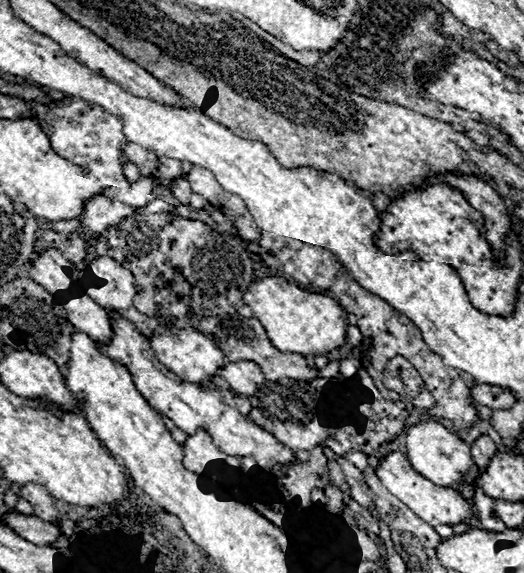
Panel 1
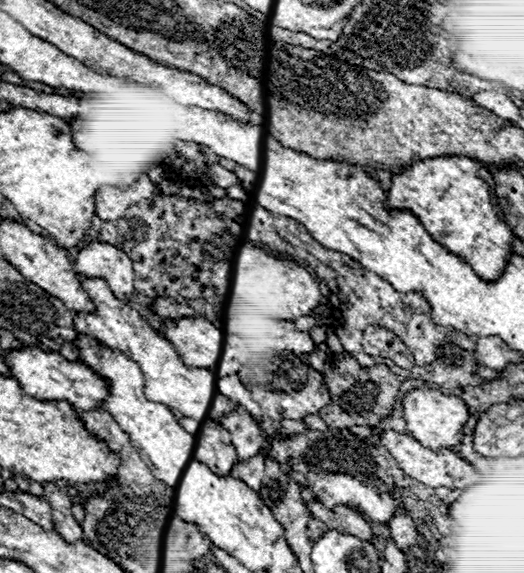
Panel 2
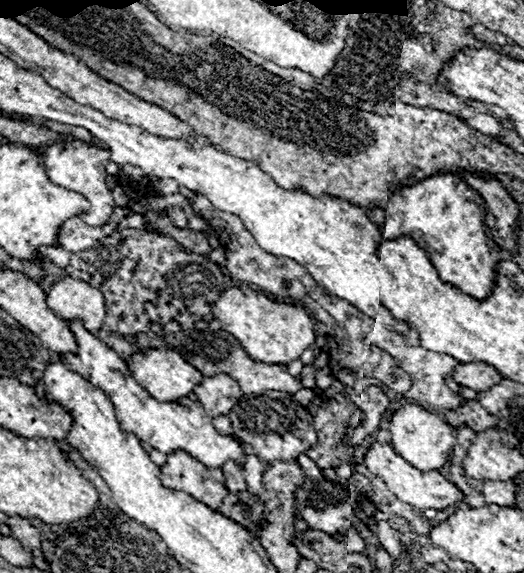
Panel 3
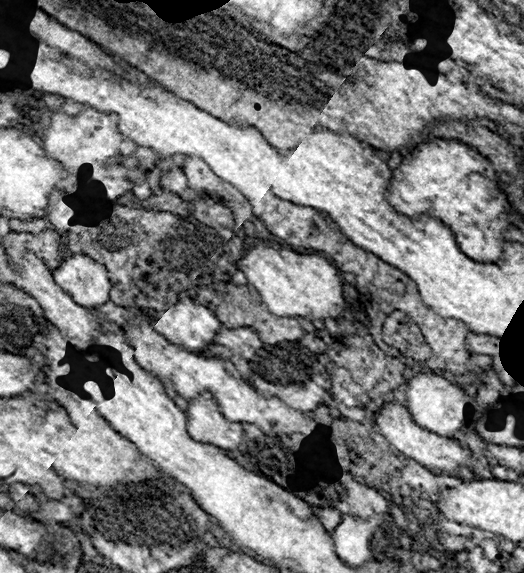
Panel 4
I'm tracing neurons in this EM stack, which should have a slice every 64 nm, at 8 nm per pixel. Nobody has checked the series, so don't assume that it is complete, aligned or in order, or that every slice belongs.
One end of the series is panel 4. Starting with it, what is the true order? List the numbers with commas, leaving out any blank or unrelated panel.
4, 1, 3, 2

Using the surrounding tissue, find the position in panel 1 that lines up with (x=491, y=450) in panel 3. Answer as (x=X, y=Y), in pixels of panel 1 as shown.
(x=512, y=472)

